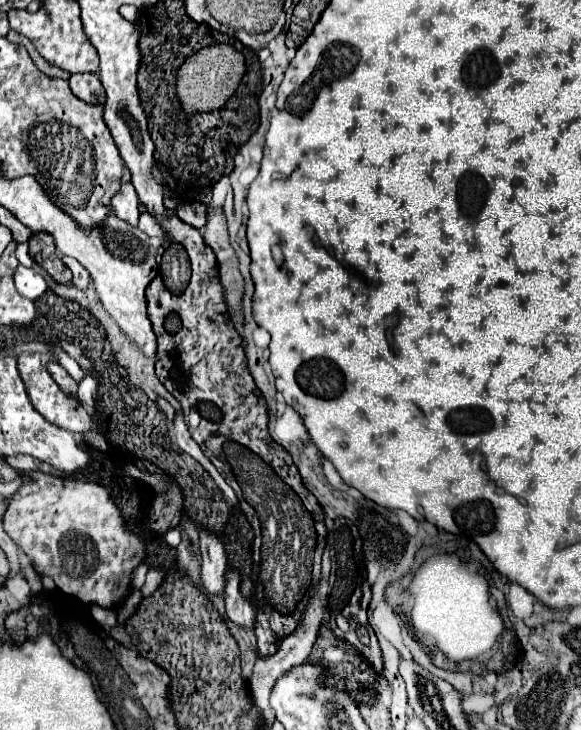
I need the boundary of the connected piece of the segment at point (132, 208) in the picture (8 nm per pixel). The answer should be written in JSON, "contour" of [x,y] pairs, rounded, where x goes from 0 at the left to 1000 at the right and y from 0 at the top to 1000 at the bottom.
{"contour":[[[224,249],[210,252],[207,263],[193,271],[193,290],[203,299],[227,307],[227,310],[238,307],[238,296],[241,296],[241,290],[238,290],[238,268],[234,268],[231,255]]]}

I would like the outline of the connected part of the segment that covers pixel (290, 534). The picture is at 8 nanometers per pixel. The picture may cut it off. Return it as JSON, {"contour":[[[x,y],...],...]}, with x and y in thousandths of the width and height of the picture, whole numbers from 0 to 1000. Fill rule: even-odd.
{"contour":[[[468,611],[465,619],[465,641],[448,625],[430,622],[423,614],[417,619],[386,619],[389,630],[399,641],[399,649],[406,660],[417,668],[420,685],[441,699],[448,718],[451,718],[451,773],[448,773],[448,795],[454,800],[461,825],[485,841],[506,836],[509,825],[520,822],[520,816],[530,811],[530,803],[551,795],[551,773],[540,770],[540,789],[537,789],[537,759],[544,748],[544,726],[537,707],[530,699],[540,699],[544,715],[558,712],[558,701],[547,693],[544,682],[520,666],[516,649],[499,627],[499,622],[485,611]],[[482,655],[489,655],[492,666]],[[523,693],[527,696],[523,696]]]}

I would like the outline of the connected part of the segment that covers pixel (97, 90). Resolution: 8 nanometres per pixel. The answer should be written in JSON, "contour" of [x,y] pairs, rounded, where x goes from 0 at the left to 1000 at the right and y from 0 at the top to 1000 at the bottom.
{"contour":[[[124,101],[117,112],[131,134],[145,137],[148,142],[179,142],[182,129],[169,110],[169,101]]]}

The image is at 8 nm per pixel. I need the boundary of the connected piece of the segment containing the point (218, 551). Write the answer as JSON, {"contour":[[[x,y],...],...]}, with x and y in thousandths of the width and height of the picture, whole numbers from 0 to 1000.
{"contour":[[[344,729],[344,756],[348,756],[348,781],[344,795],[361,816],[386,816],[392,767],[386,748],[361,729]]]}

